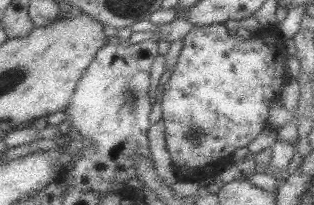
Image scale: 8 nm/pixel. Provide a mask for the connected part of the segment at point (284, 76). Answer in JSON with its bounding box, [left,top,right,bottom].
[159,23,291,178]

